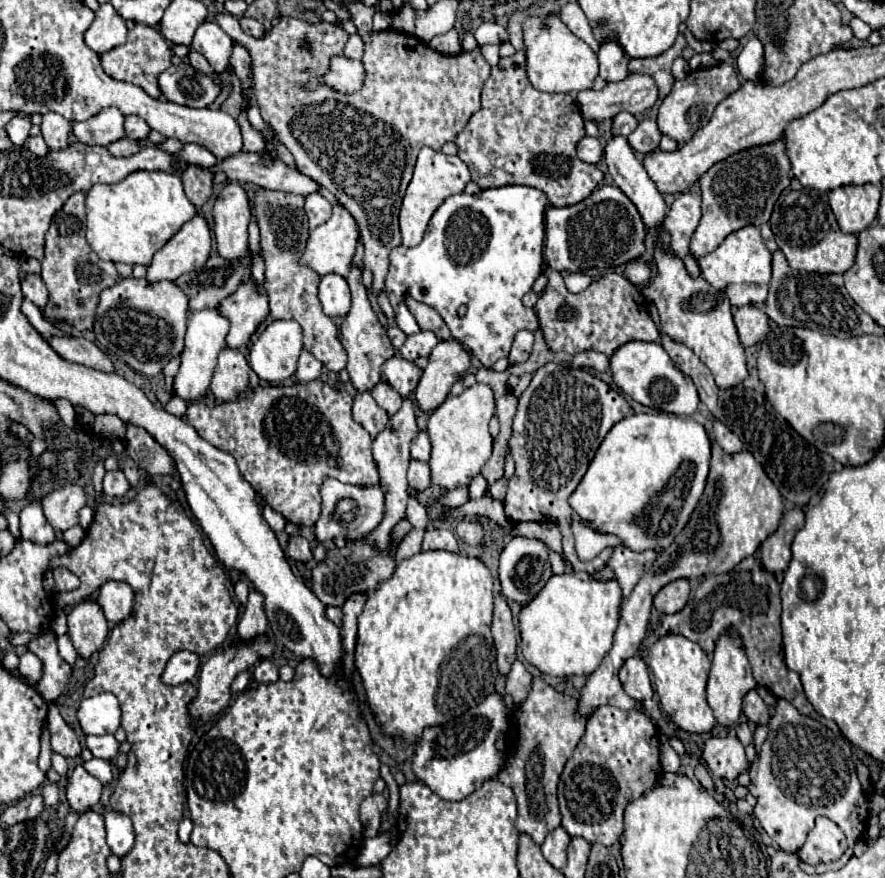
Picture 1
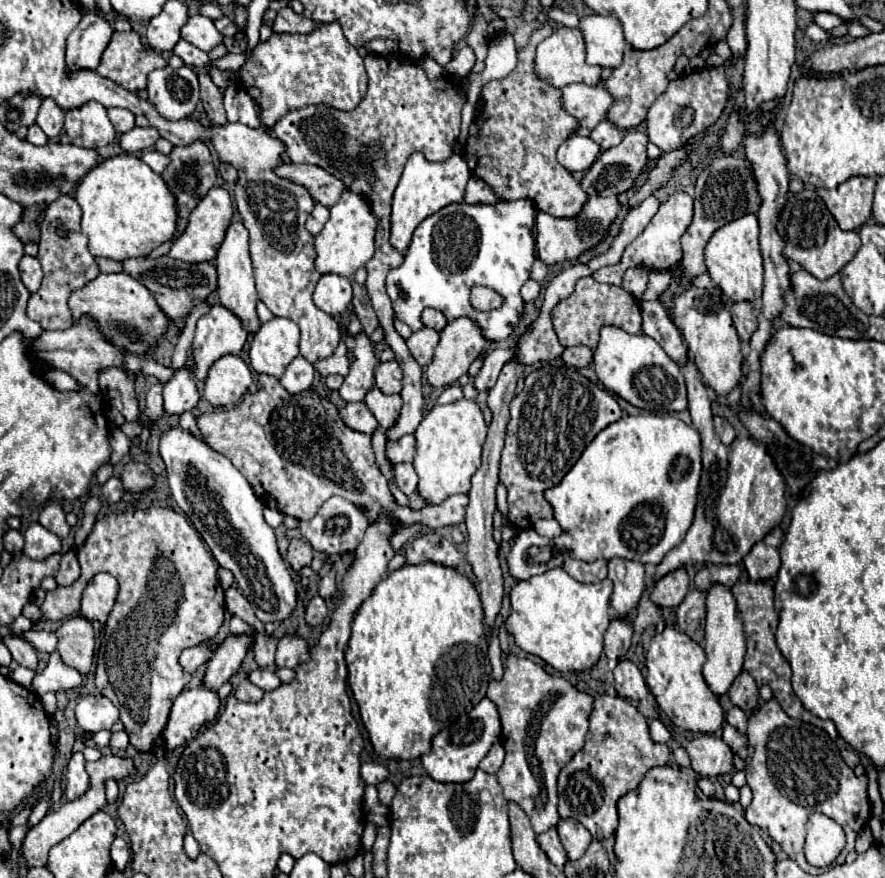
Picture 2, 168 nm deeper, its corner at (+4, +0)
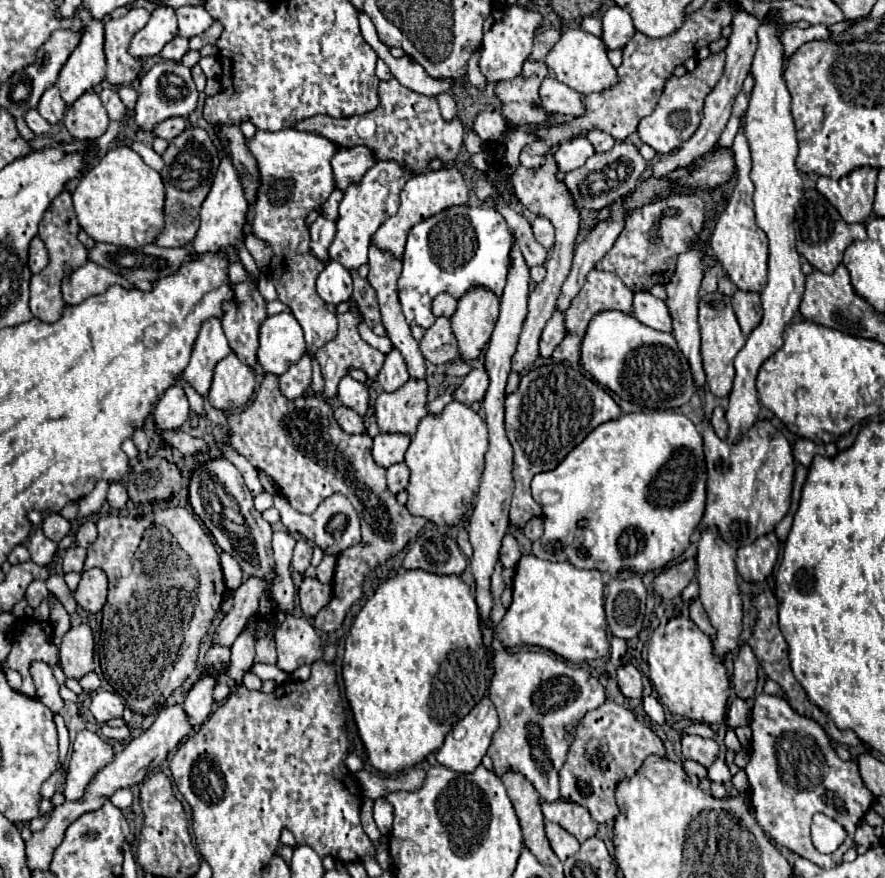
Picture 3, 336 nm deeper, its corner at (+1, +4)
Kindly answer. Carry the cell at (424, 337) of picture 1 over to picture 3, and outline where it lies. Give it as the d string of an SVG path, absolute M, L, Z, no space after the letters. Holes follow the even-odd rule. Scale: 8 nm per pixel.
M436 318L436 322L424 332L424 338L420 340L420 352L432 364L452 362L458 356L448 318Z

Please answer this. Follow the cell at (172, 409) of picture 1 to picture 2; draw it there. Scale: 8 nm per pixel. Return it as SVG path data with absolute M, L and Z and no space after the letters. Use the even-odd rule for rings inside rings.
M185 412L183 416L179 416L179 426L181 426L185 432L193 434L197 440L205 442L203 436L201 436L201 432L199 432L199 426L197 426L197 420L195 420L195 414L193 414L193 412Z

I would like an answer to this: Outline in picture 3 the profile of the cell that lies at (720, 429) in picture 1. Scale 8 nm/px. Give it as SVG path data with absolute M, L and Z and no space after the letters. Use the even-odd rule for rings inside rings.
M714 408L714 414L712 414L712 426L716 430L716 434L724 440L728 436L728 422L726 422L726 416L724 416L724 408Z

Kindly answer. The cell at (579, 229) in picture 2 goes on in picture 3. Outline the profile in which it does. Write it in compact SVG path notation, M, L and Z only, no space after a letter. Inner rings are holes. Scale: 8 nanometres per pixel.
M538 216L538 218L532 222L532 230L534 230L536 240L538 240L546 250L550 250L550 248L554 246L554 230L552 230L550 220Z

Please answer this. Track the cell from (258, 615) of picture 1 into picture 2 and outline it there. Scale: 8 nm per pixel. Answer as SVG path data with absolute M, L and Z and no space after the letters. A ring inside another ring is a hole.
M227 636L223 646L207 662L207 670L201 680L203 686L207 690L219 690L221 684L225 684L239 670L251 646L253 646L251 636Z

